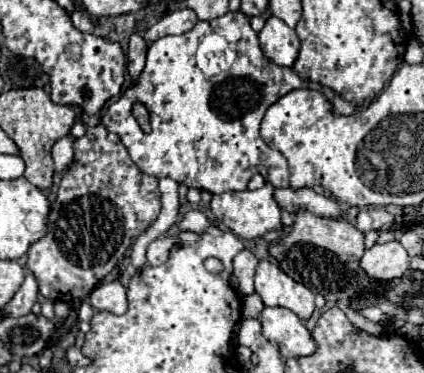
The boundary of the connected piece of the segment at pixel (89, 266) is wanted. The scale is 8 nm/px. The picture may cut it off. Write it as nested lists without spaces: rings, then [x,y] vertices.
[[[97,124],[89,128],[85,136],[75,140],[73,150],[75,160],[69,164],[67,172],[61,178],[57,200],[49,212],[47,234],[35,244],[31,244],[27,252],[27,268],[35,274],[39,292],[53,302],[71,302],[73,298],[89,296],[91,288],[95,288],[95,284],[99,284],[107,274],[111,274],[119,266],[119,260],[125,258],[133,238],[145,232],[161,210],[161,202],[157,198],[157,178],[147,176],[135,166],[117,134]]]

